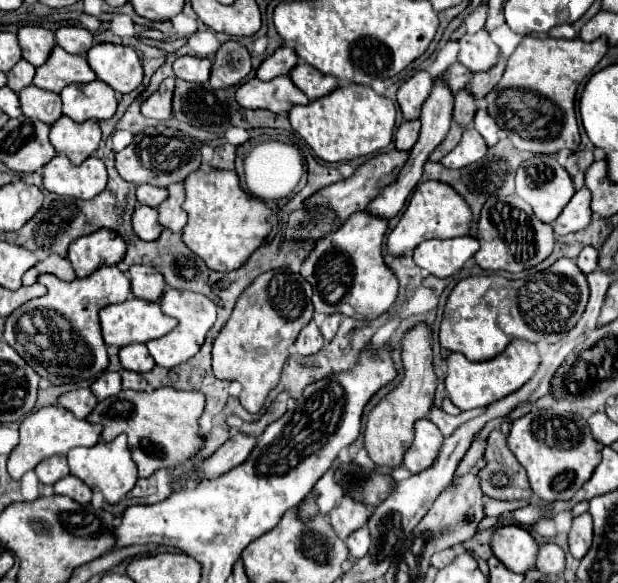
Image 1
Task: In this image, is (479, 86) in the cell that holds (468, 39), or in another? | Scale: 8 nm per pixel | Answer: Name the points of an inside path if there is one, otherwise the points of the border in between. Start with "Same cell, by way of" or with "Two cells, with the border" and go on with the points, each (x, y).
Two cells, with the border (473, 73), (491, 71), (491, 68), (494, 68), (499, 63), (499, 60)

